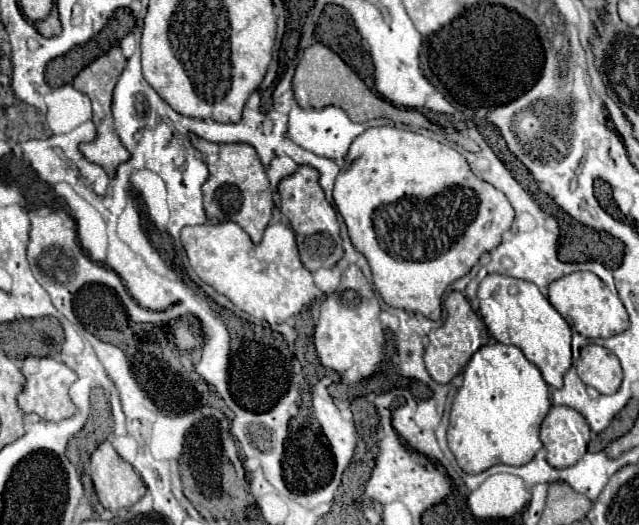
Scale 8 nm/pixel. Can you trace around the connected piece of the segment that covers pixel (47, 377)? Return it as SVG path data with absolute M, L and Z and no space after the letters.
M25 358L23 374L27 382L25 382L25 390L19 394L17 400L19 400L19 408L25 414L35 412L43 420L59 422L59 420L71 418L77 412L75 404L69 398L69 386L77 380L77 374L69 366L65 366L63 362L57 362L55 358Z

